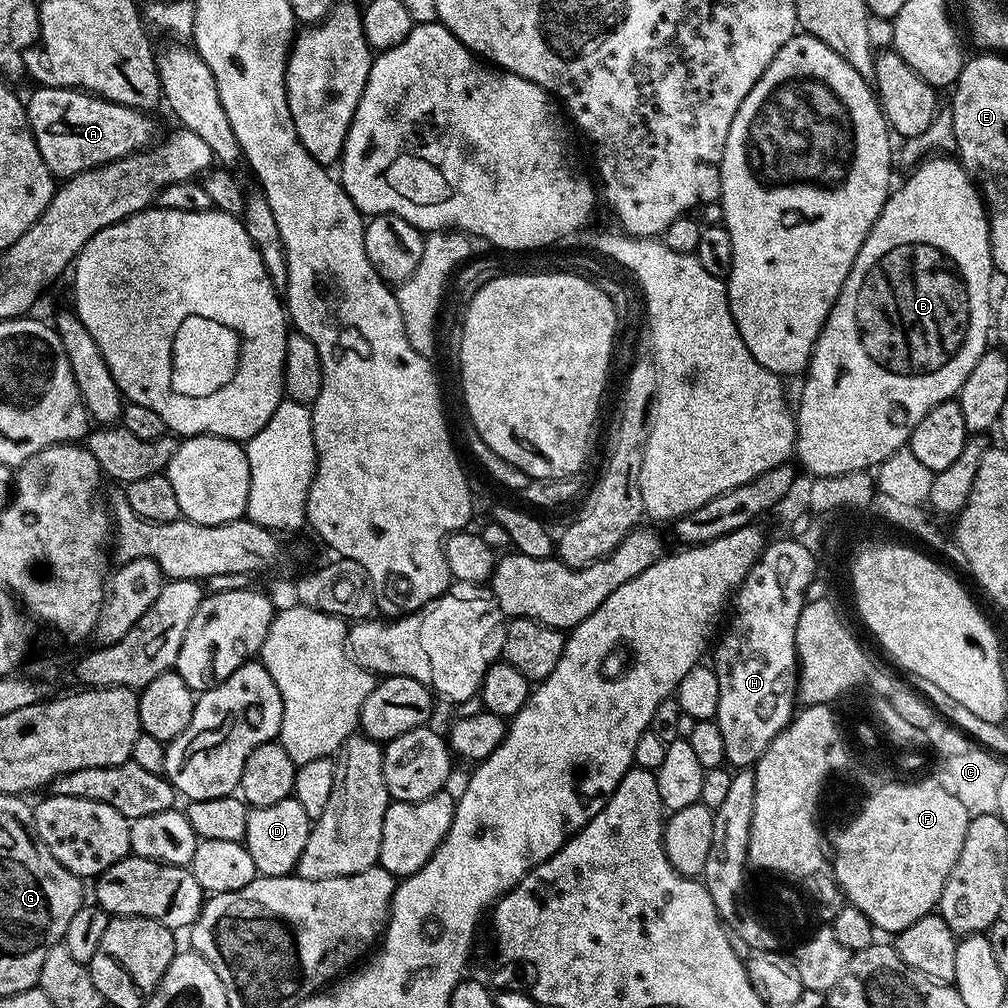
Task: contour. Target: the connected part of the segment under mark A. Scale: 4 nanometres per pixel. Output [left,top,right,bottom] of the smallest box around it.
[27,88,157,178]

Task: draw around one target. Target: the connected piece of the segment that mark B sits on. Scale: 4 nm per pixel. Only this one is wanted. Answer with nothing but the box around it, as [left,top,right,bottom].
[794,154,994,478]

